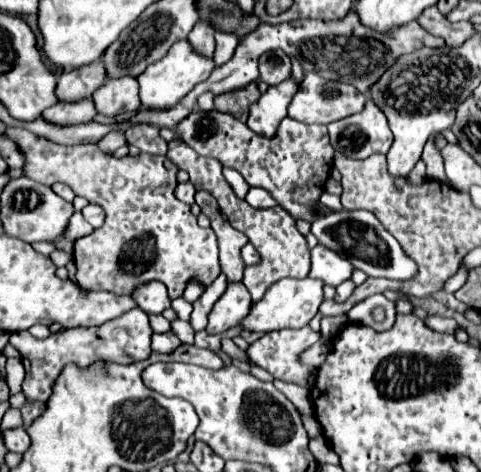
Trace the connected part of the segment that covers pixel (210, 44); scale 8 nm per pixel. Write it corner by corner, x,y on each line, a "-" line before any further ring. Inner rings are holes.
199,20
195,24
195,28
189,32
189,40
193,44
193,48
205,56
211,56
215,50
215,28
211,28
211,24
207,24
205,20

